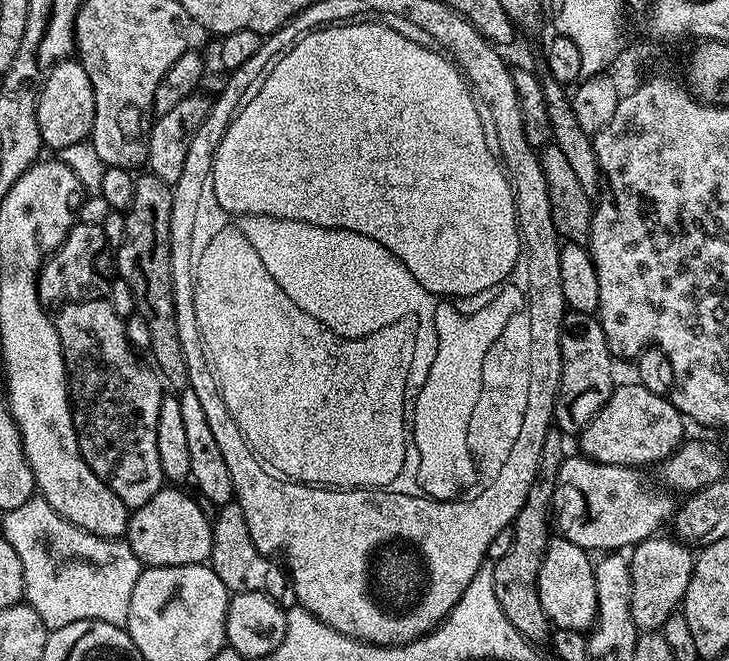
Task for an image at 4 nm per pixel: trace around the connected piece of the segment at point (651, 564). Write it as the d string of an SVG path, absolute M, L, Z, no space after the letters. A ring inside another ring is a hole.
M657 534L635 545L630 552L632 566L632 617L637 629L655 632L663 629L666 618L681 607L686 586L690 586L694 552L671 535Z

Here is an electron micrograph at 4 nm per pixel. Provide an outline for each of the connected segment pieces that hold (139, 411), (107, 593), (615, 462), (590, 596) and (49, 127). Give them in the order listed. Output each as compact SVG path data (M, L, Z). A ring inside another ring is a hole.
M84 222L76 223L70 230L70 234L62 242L60 249L52 253L52 255L44 261L44 265L40 267L38 298L42 302L44 311L51 316L54 326L58 330L58 338L64 347L64 361L68 367L70 399L74 405L76 437L78 438L78 446L82 450L82 458L86 458L90 470L94 470L94 474L98 474L98 478L102 478L102 482L106 482L106 486L110 486L110 490L114 490L114 494L118 494L118 498L122 498L122 502L131 510L133 508L146 506L146 502L150 502L150 498L154 498L154 494L158 494L158 490L165 487L166 484L164 475L162 474L162 462L158 462L158 410L162 406L166 392L162 387L161 377L157 375L147 363L145 363L146 365L140 364L139 358L136 357L135 350L132 349L131 342L128 341L128 332L124 329L126 320L115 312L112 301L108 298L99 300L98 297L91 296L91 294L88 293L88 287L96 280L96 255L98 255L103 248L106 248L106 241L104 239L104 228L101 227L101 225L84 224Z
M36 494L32 499L22 502L14 510L4 512L4 532L2 539L14 546L18 558L22 558L24 575L24 600L42 618L49 630L70 626L70 622L83 620L101 620L111 624L127 625L130 614L130 594L134 594L134 582L138 582L142 565L140 559L130 550L123 539L107 540L90 534L62 518L46 502L43 496Z
M639 382L613 387L610 398L602 410L598 410L595 418L579 433L579 451L590 457L594 462L602 462L610 466L626 466L627 468L643 469L644 464L659 465L661 460L676 453L677 448L684 443L684 420L681 409L671 404L667 395L660 395L648 390Z
M552 538L548 541L548 549L542 558L542 566L538 574L538 598L542 602L542 610L546 610L549 621L556 628L566 630L578 630L587 633L596 622L596 611L598 610L598 594L594 582L594 560L585 549L574 546L574 542L563 538Z
M69 58L52 67L44 79L36 113L38 130L49 149L74 146L74 142L82 142L91 137L94 126L94 86L90 86L90 78L79 59Z

